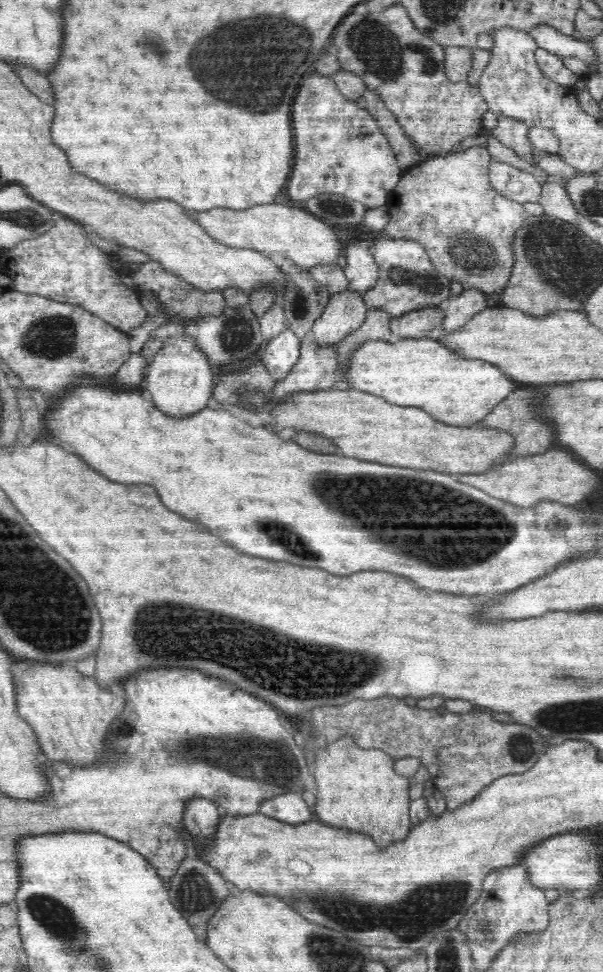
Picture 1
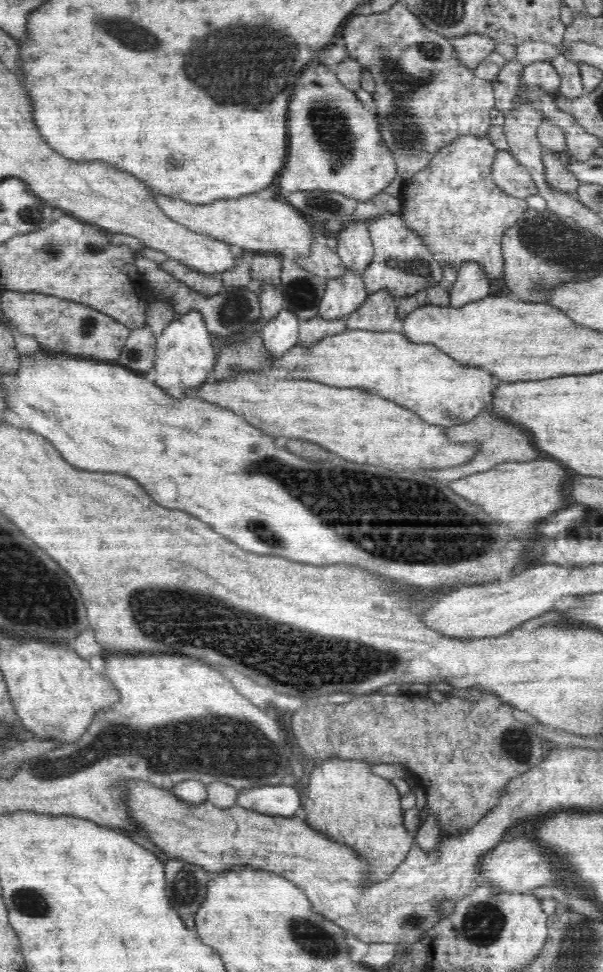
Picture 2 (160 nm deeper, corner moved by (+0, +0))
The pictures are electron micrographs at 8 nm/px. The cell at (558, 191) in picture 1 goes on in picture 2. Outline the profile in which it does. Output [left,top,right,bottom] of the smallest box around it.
[542,150,580,194]

